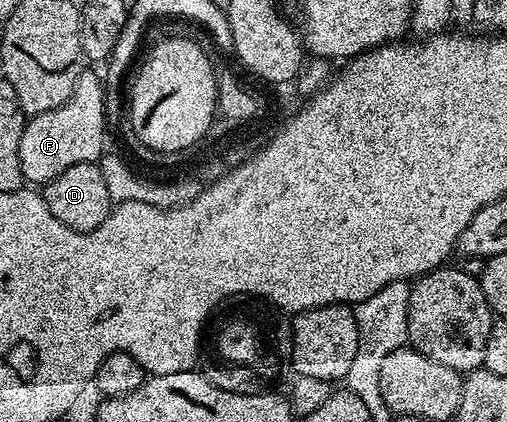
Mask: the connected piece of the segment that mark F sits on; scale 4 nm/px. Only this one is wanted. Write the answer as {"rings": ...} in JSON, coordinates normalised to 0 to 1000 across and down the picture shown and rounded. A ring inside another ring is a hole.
{"rings":[[[183,164],[162,166],[160,180],[148,192],[148,211],[140,220],[140,230],[132,230],[132,239],[124,249],[116,249],[108,258],[101,258],[83,273],[67,273],[55,284],[45,306],[45,334],[37,334],[37,391],[45,391],[45,419],[59,434],[75,434],[87,438],[97,427],[116,419],[116,410],[124,410],[124,400],[140,400],[140,391],[156,391],[158,386],[191,386],[201,374],[207,348],[207,282],[211,284],[211,265],[207,258],[207,199],[197,175],[176,168]]]}

